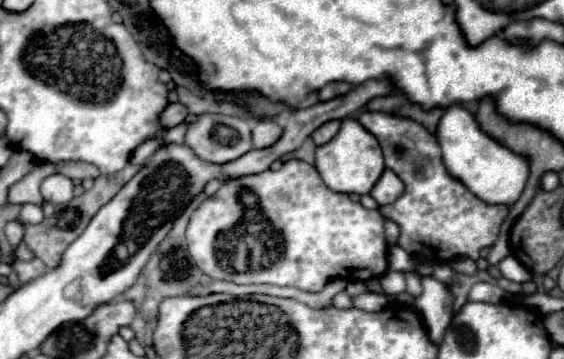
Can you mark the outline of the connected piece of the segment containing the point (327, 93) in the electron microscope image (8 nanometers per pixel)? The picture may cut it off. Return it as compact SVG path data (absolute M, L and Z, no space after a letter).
M330 82L330 84L326 84L320 92L318 92L318 96L320 96L320 100L322 102L326 102L326 100L332 100L332 98L338 98L338 96L344 96L346 92L350 92L350 84L346 84L346 82Z

